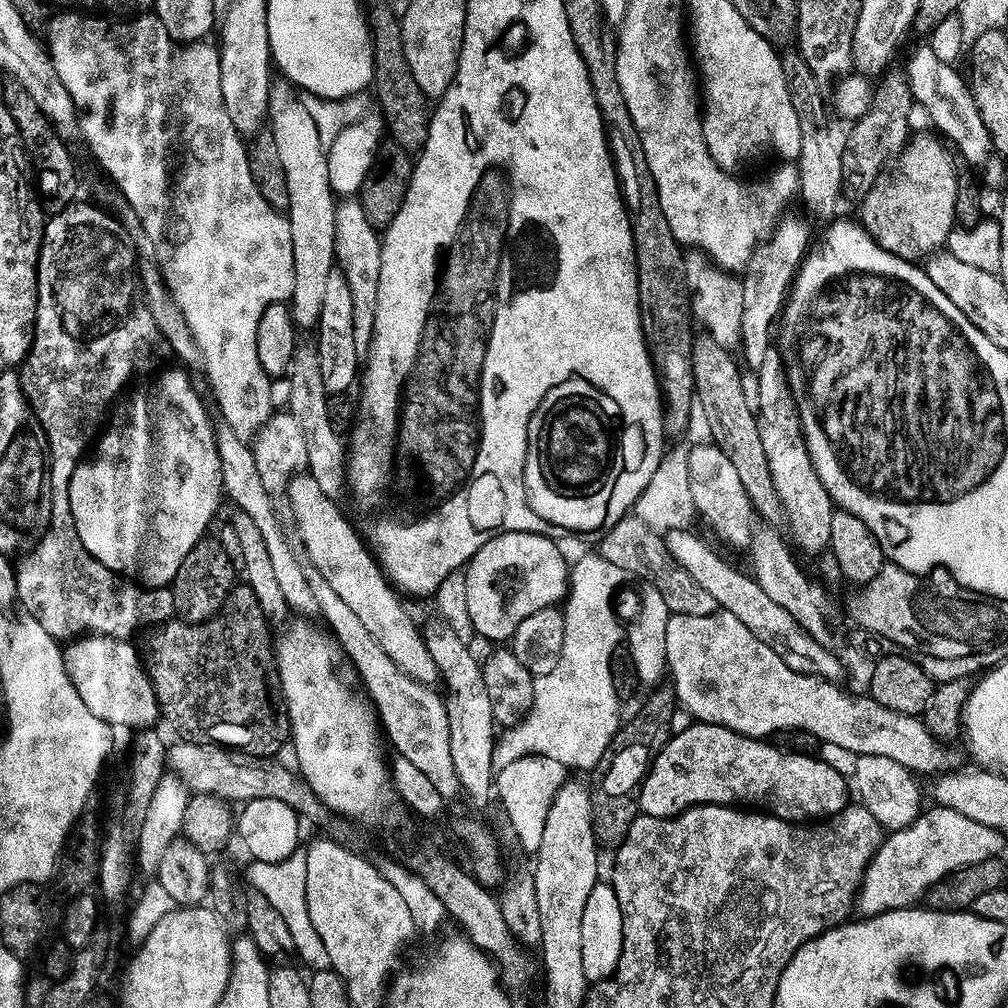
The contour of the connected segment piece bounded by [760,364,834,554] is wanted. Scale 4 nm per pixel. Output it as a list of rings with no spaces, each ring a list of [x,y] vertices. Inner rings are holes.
[[[779,365],[763,367],[762,391],[762,450],[766,452],[766,462],[770,466],[770,478],[774,478],[780,503],[792,515],[792,524],[796,527],[796,536],[808,552],[820,554],[830,545],[830,518],[834,505],[822,478],[812,465],[808,456],[808,447],[804,445],[804,431],[800,428],[800,416],[796,414],[796,403],[788,390],[788,381]]]

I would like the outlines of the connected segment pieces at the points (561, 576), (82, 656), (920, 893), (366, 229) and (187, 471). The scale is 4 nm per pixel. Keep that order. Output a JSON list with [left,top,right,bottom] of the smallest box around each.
[[463,532,570,642],[63,634,161,730],[854,804,1006,917],[336,198,382,358],[70,368,226,588]]

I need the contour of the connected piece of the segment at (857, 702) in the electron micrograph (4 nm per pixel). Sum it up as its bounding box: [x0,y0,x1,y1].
[666,610,957,774]

